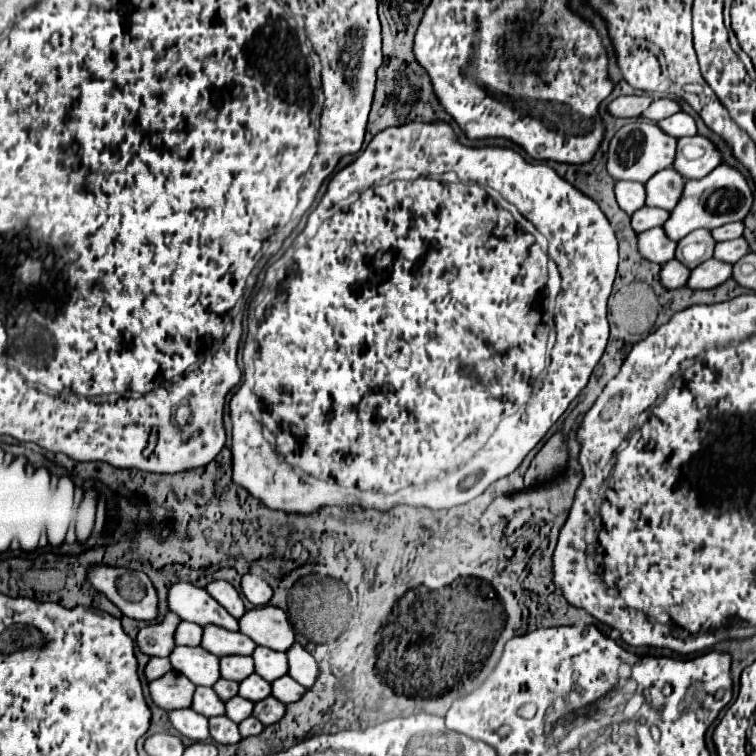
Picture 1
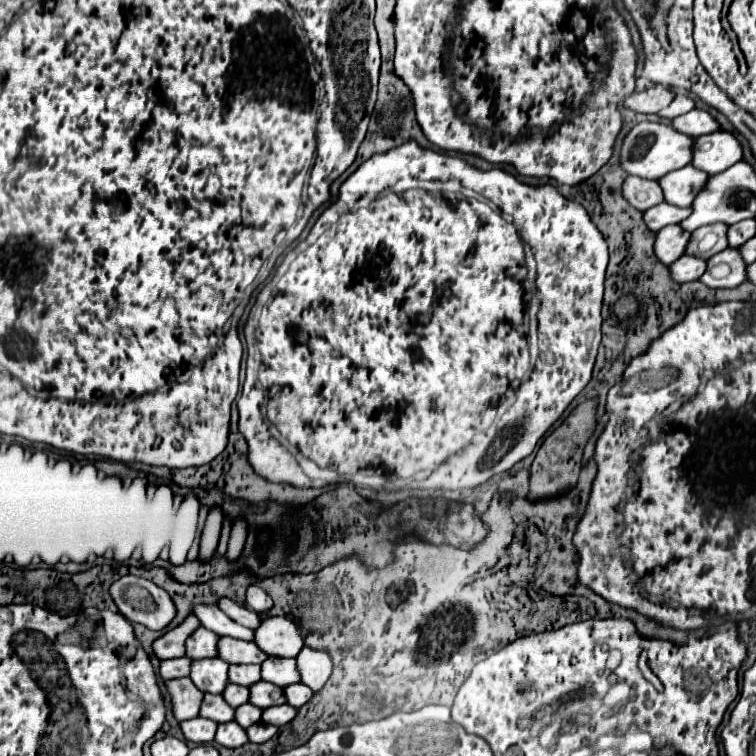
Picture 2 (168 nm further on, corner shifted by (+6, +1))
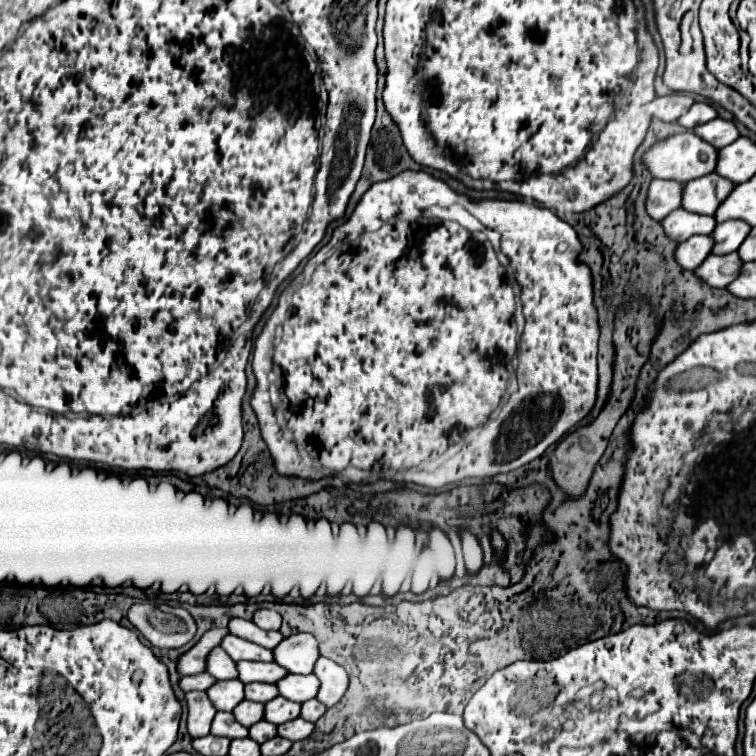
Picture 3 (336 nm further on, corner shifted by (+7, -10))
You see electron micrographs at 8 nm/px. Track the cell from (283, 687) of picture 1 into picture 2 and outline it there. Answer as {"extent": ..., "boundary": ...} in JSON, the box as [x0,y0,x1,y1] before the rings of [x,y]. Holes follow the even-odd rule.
{"extent":[284,683,312,707],"boundary":[[[296,683],[296,685],[286,685],[284,687],[284,697],[286,697],[286,703],[290,703],[292,707],[302,707],[304,703],[310,701],[312,697],[312,689],[308,689],[308,685],[304,683]]]}

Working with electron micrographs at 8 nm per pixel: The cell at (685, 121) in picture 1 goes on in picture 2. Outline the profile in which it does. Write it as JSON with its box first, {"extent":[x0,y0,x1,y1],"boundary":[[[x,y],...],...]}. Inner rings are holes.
{"extent":[672,109,718,137],"boundary":[[[692,109],[692,111],[672,119],[672,127],[676,131],[682,131],[682,133],[690,135],[690,137],[698,137],[698,135],[706,135],[706,133],[718,131],[718,121],[708,111]]]}

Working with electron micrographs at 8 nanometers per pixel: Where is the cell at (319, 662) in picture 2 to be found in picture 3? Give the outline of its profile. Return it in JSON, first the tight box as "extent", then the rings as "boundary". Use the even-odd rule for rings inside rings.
{"extent":[315,658,349,708],"boundary":[[[319,658],[315,664],[315,676],[321,680],[321,688],[317,694],[317,700],[323,702],[327,708],[335,706],[349,686],[349,676],[343,666],[329,658]]]}

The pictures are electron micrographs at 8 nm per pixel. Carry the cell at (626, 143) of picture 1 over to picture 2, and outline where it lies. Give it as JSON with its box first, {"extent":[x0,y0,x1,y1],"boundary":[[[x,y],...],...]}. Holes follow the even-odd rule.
{"extent":[620,123,692,179],"boundary":[[[638,123],[634,125],[622,141],[620,147],[620,167],[628,175],[638,175],[644,179],[658,179],[674,169],[688,165],[692,159],[692,137],[676,131],[666,123]]]}

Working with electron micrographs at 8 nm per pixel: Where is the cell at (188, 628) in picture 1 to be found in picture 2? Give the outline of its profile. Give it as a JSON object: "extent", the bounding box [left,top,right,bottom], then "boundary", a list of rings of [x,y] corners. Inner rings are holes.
{"extent":[186,627,216,659],"boundary":[[[200,627],[192,637],[186,641],[186,655],[190,659],[204,659],[204,657],[216,657],[216,633]]]}

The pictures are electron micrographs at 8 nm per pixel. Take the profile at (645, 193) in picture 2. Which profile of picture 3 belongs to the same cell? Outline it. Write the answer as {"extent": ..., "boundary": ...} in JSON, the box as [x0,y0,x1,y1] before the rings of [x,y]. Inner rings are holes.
{"extent":[645,180,683,220],"boundary":[[[653,180],[645,202],[649,216],[655,220],[663,220],[663,216],[681,208],[681,194],[683,194],[683,182]]]}

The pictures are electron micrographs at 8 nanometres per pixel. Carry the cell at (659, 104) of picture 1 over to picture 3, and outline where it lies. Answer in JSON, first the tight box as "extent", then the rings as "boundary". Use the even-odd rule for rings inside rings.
{"extent":[677,102,717,128],"boundary":[[[695,102],[687,114],[683,114],[677,122],[685,128],[695,128],[699,124],[705,124],[709,120],[717,118],[717,110],[707,102]]]}

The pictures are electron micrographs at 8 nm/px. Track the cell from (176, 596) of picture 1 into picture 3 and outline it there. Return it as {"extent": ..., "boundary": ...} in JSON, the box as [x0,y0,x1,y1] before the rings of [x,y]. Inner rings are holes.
{"extent":[221,634,273,662],"boundary":[[[229,634],[229,636],[223,638],[221,648],[223,648],[235,662],[239,662],[239,660],[273,662],[273,652],[271,652],[271,650],[267,650],[267,648],[263,648],[263,646],[257,646],[257,644],[249,642],[249,640],[243,640],[243,638],[239,638],[239,636],[233,636],[233,634]]]}

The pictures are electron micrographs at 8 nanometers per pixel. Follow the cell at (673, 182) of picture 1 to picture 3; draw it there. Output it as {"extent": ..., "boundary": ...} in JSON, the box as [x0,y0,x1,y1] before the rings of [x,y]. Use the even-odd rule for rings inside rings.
{"extent":[683,174,735,216],"boundary":[[[719,174],[695,178],[683,188],[683,208],[689,212],[713,216],[715,208],[719,208],[719,202],[731,194],[731,188],[735,188],[735,184]]]}

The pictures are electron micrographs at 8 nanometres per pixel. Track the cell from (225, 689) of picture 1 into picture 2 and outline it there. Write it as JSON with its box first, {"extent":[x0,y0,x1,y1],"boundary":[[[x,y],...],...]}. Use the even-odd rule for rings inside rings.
{"extent":[222,683,248,707],"boundary":[[[228,683],[224,693],[222,693],[224,701],[230,705],[230,707],[236,707],[236,705],[242,705],[248,701],[248,687],[242,687],[242,685],[232,685]]]}

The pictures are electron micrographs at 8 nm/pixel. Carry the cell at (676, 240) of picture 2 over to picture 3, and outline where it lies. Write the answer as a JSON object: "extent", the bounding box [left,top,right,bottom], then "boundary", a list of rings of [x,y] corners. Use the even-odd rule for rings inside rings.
{"extent":[675,236,715,270],"boundary":[[[691,236],[689,240],[679,244],[675,258],[683,268],[695,270],[711,254],[713,244],[715,240],[711,240],[711,236]]]}

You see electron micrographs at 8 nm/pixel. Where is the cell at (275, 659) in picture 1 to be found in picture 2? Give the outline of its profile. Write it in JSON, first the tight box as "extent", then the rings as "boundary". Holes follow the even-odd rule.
{"extent":[262,657,300,687],"boundary":[[[268,657],[268,661],[264,661],[264,665],[262,665],[262,679],[270,681],[278,687],[298,683],[300,675],[298,675],[298,669],[296,669],[296,659]]]}

